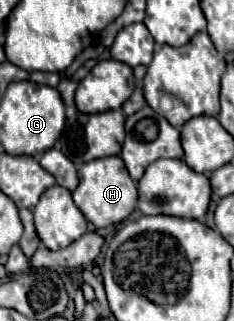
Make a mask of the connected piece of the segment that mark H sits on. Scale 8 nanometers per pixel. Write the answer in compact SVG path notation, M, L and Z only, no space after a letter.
M103 157L85 163L79 169L79 187L73 191L73 201L81 209L87 221L91 221L97 229L123 223L135 209L137 203L137 185L129 177L121 157Z

